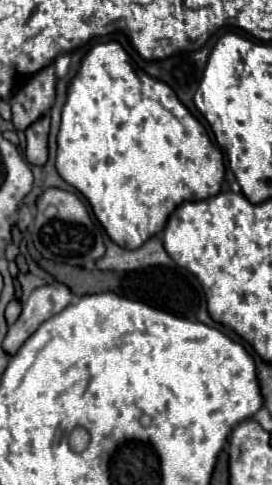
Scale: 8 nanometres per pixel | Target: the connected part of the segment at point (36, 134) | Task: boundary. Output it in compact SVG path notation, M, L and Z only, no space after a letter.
M43 116L33 126L27 128L25 156L35 166L43 166L47 162L47 136L49 136L49 116Z

